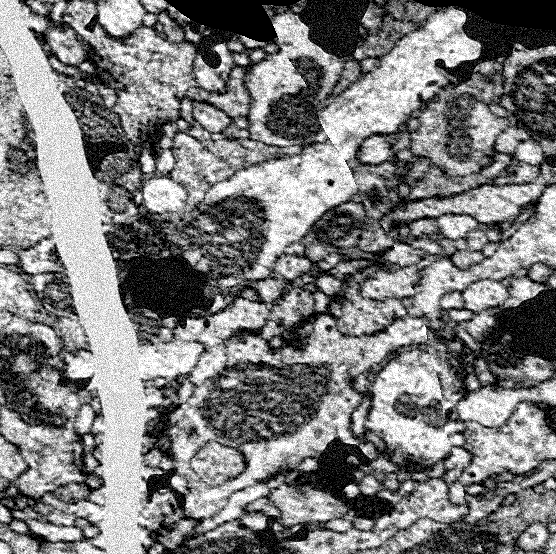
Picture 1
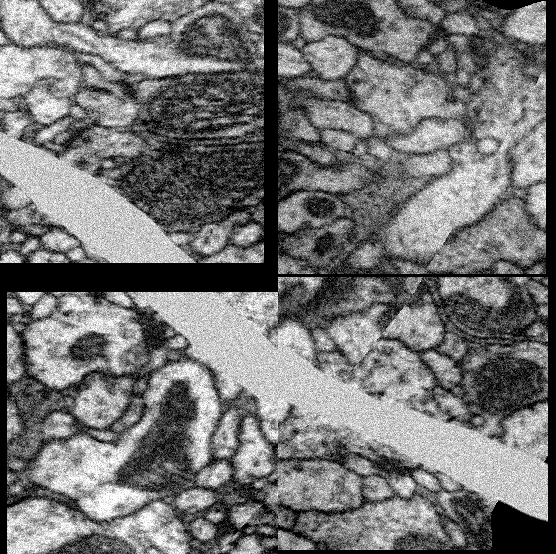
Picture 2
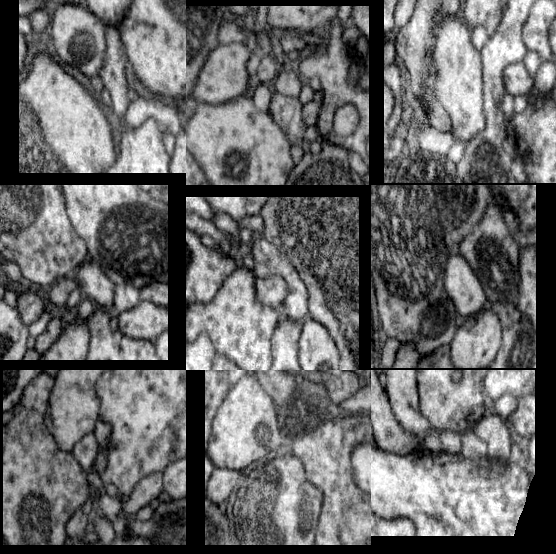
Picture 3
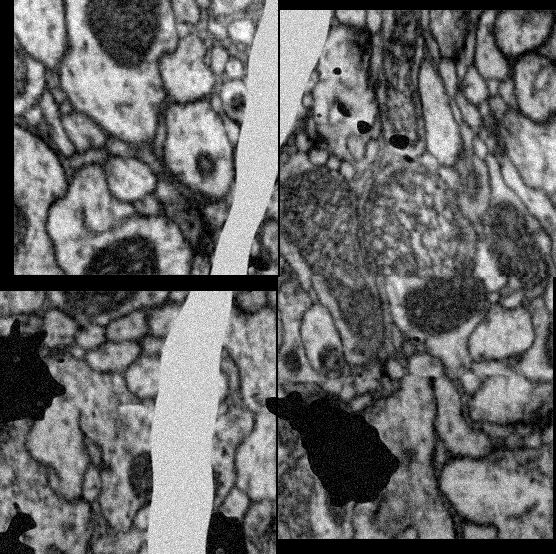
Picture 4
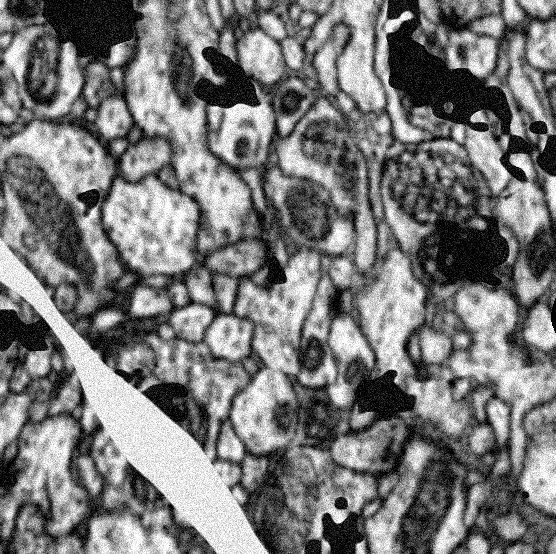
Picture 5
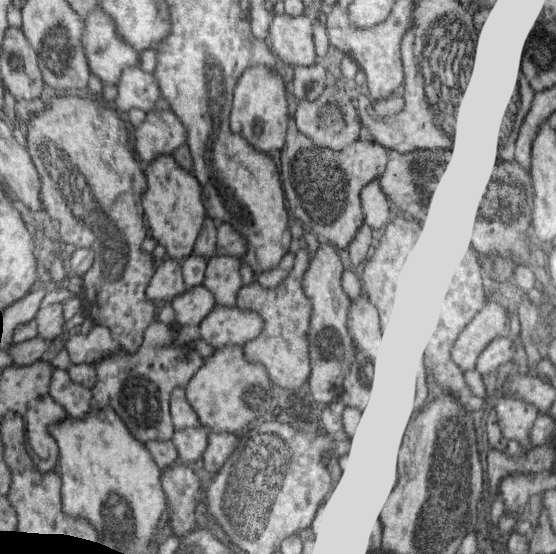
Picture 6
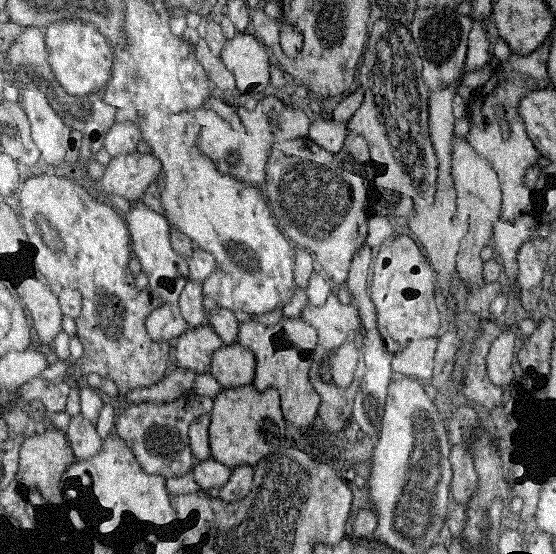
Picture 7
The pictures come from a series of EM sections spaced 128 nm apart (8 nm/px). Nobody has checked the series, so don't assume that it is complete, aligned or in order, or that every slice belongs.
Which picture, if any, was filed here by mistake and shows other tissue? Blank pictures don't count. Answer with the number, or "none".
1

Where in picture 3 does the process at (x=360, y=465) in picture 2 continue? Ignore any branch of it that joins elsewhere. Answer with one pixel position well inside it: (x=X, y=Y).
(x=104, y=430)

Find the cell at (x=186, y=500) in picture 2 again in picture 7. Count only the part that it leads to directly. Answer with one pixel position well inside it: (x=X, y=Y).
(x=166, y=322)

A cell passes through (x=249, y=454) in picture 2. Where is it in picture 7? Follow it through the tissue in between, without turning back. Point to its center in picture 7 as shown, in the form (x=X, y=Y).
(x=195, y=350)

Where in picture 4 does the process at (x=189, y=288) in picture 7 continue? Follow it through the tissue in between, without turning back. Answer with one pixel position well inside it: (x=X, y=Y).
(x=91, y=338)

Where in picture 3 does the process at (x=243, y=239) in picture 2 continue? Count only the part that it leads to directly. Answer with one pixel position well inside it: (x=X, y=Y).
(x=271, y=292)

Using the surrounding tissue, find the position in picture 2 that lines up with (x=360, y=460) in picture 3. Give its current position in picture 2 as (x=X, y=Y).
(x=428, y=238)

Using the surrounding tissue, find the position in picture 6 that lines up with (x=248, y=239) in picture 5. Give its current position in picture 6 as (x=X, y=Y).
(x=264, y=224)

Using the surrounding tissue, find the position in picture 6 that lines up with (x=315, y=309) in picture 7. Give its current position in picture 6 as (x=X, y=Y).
(x=315, y=284)

